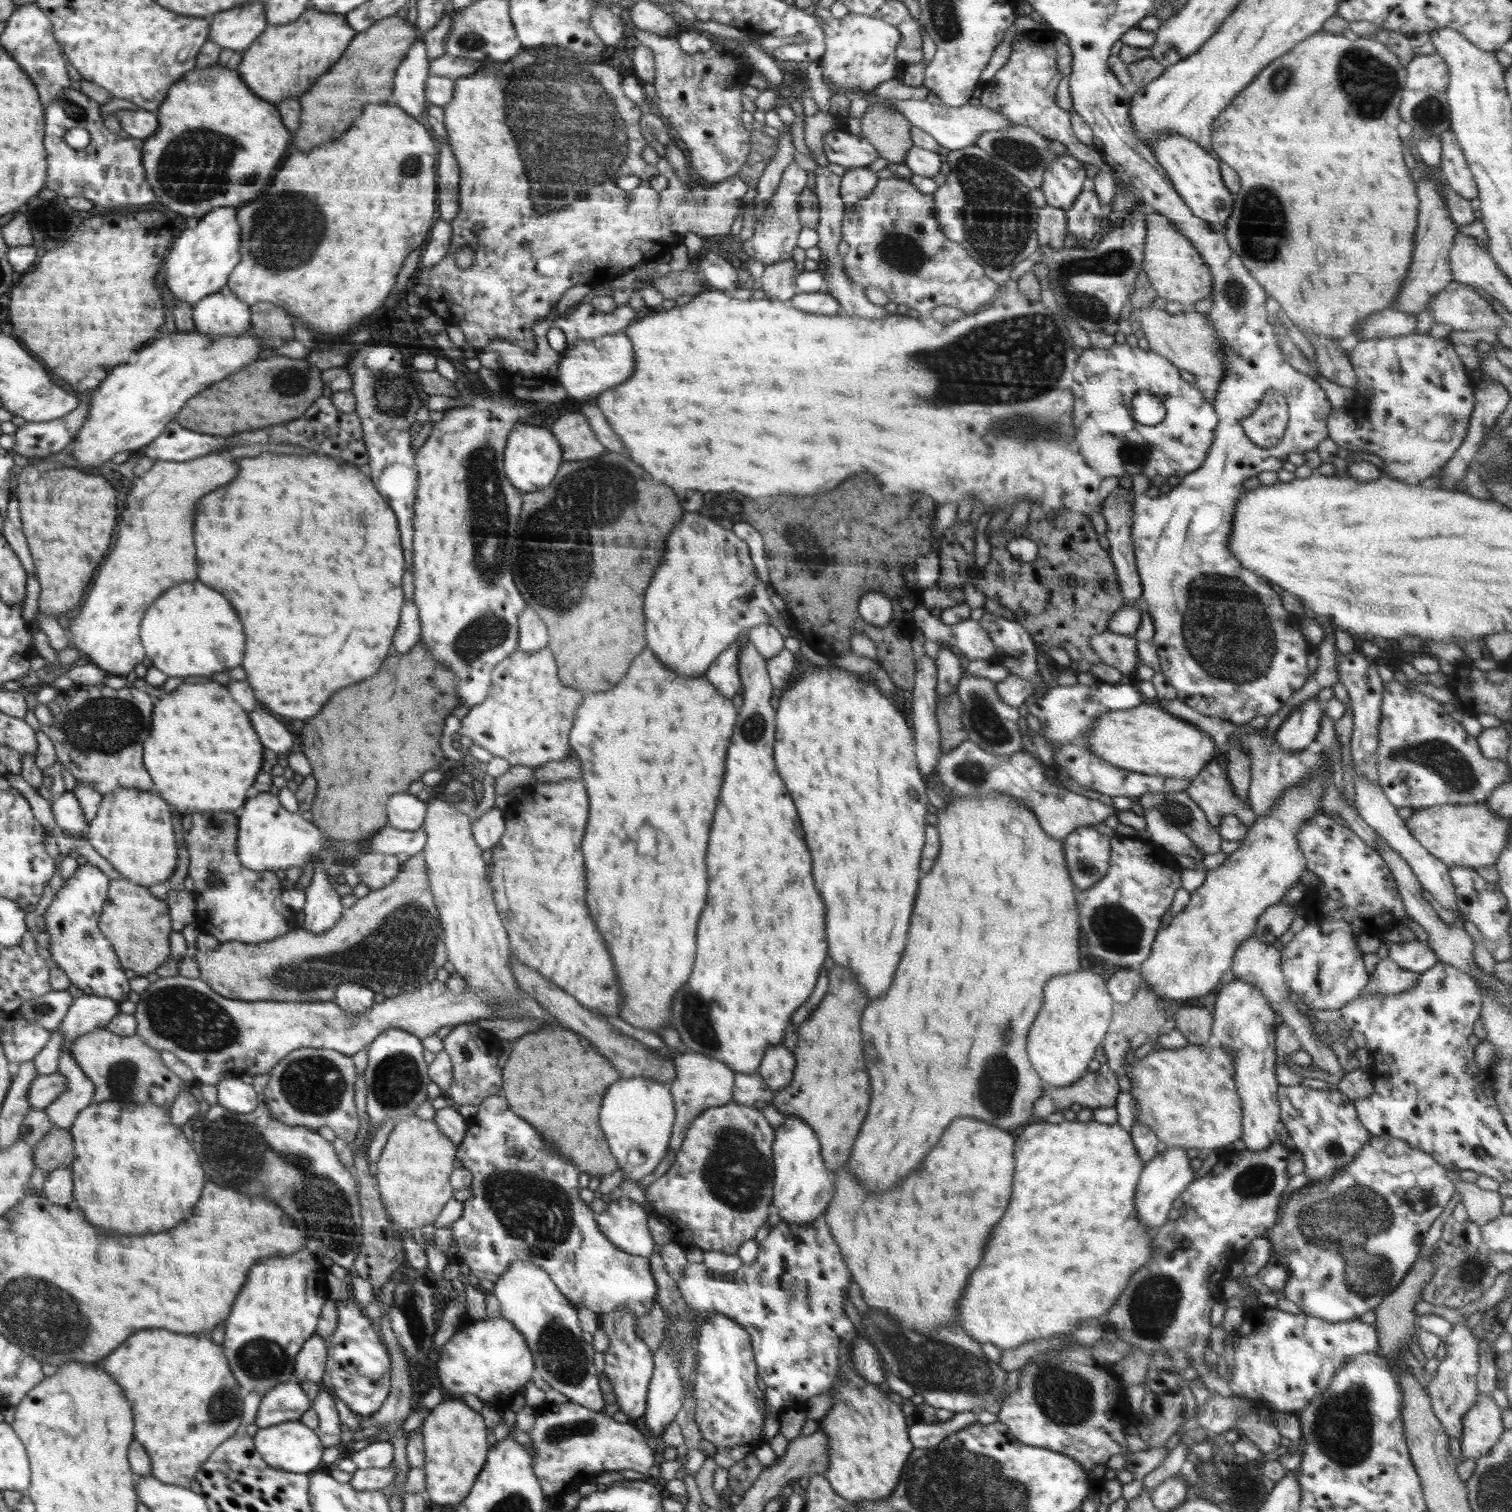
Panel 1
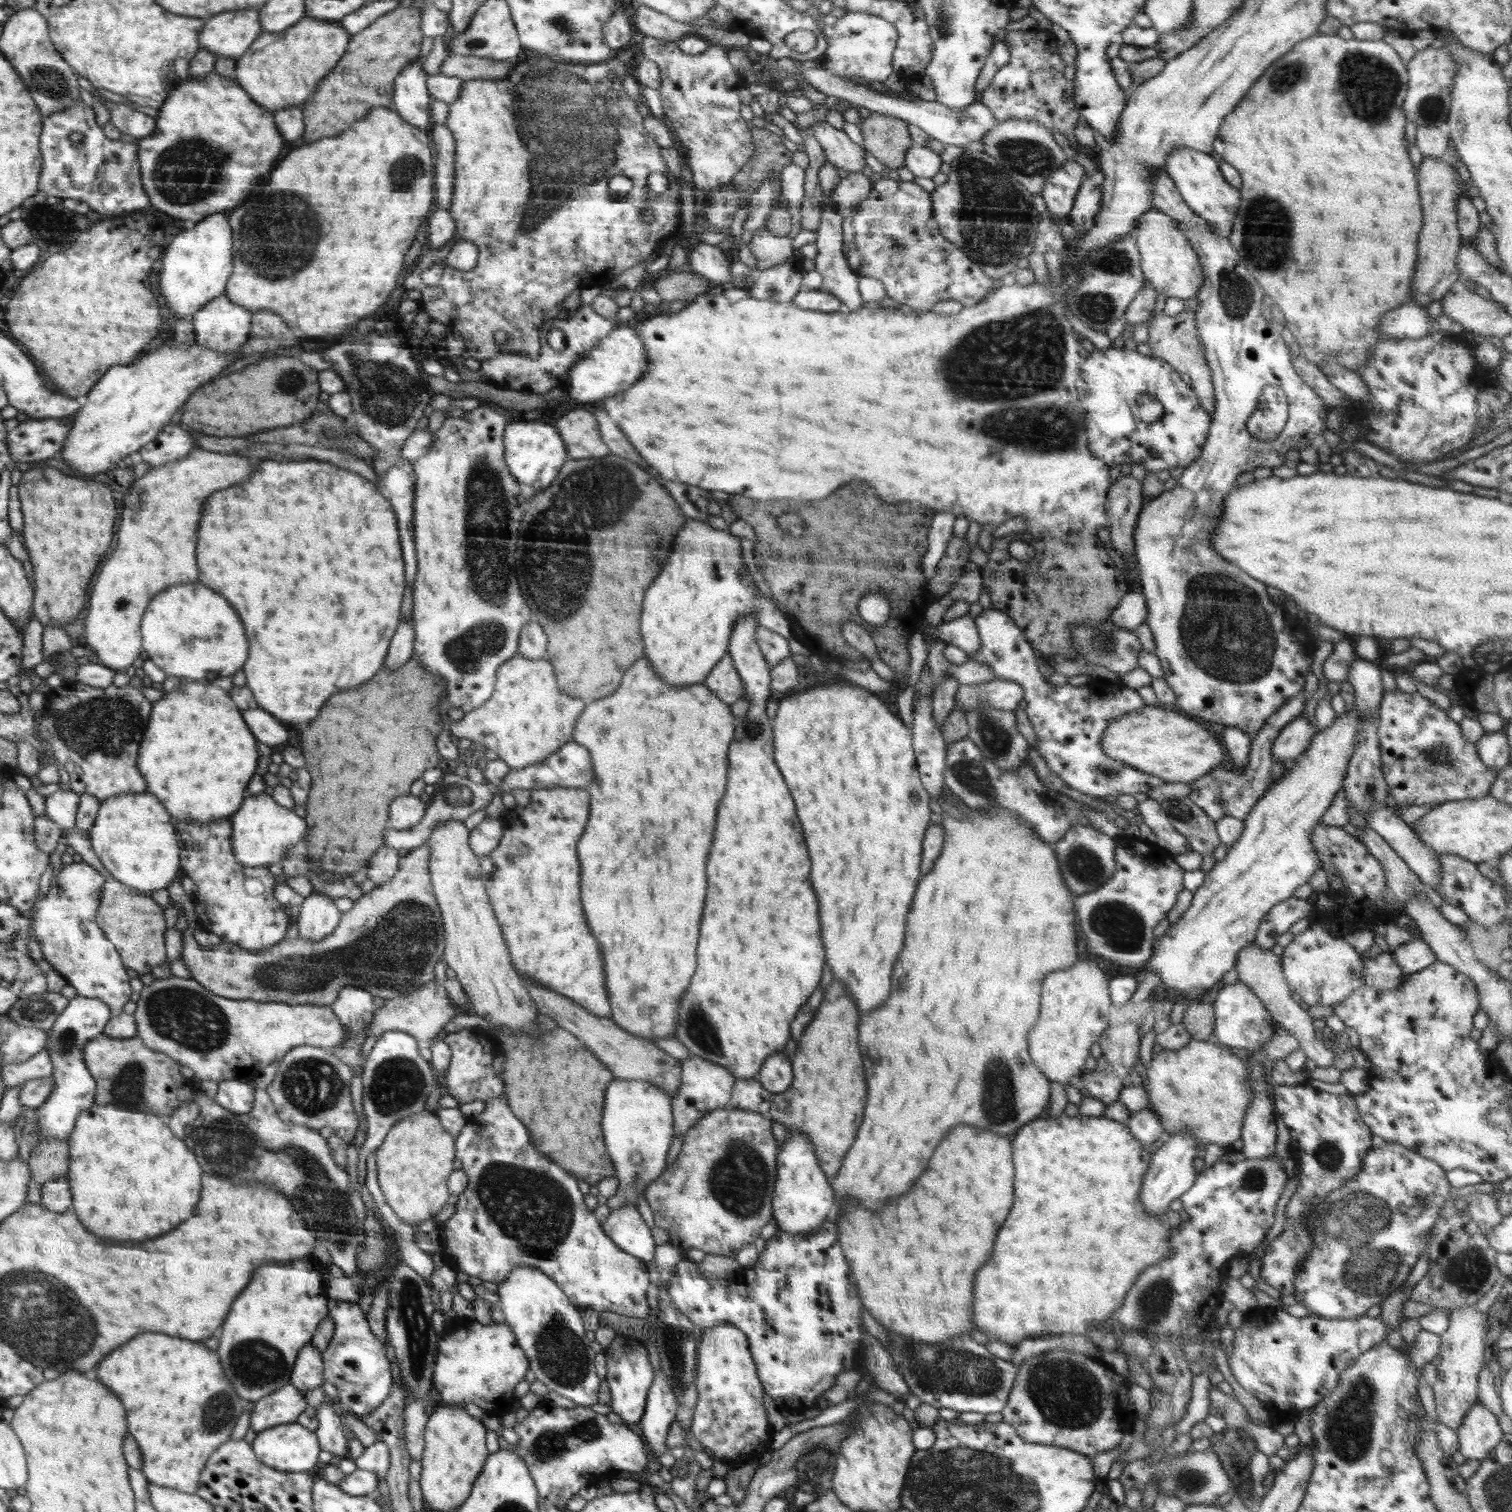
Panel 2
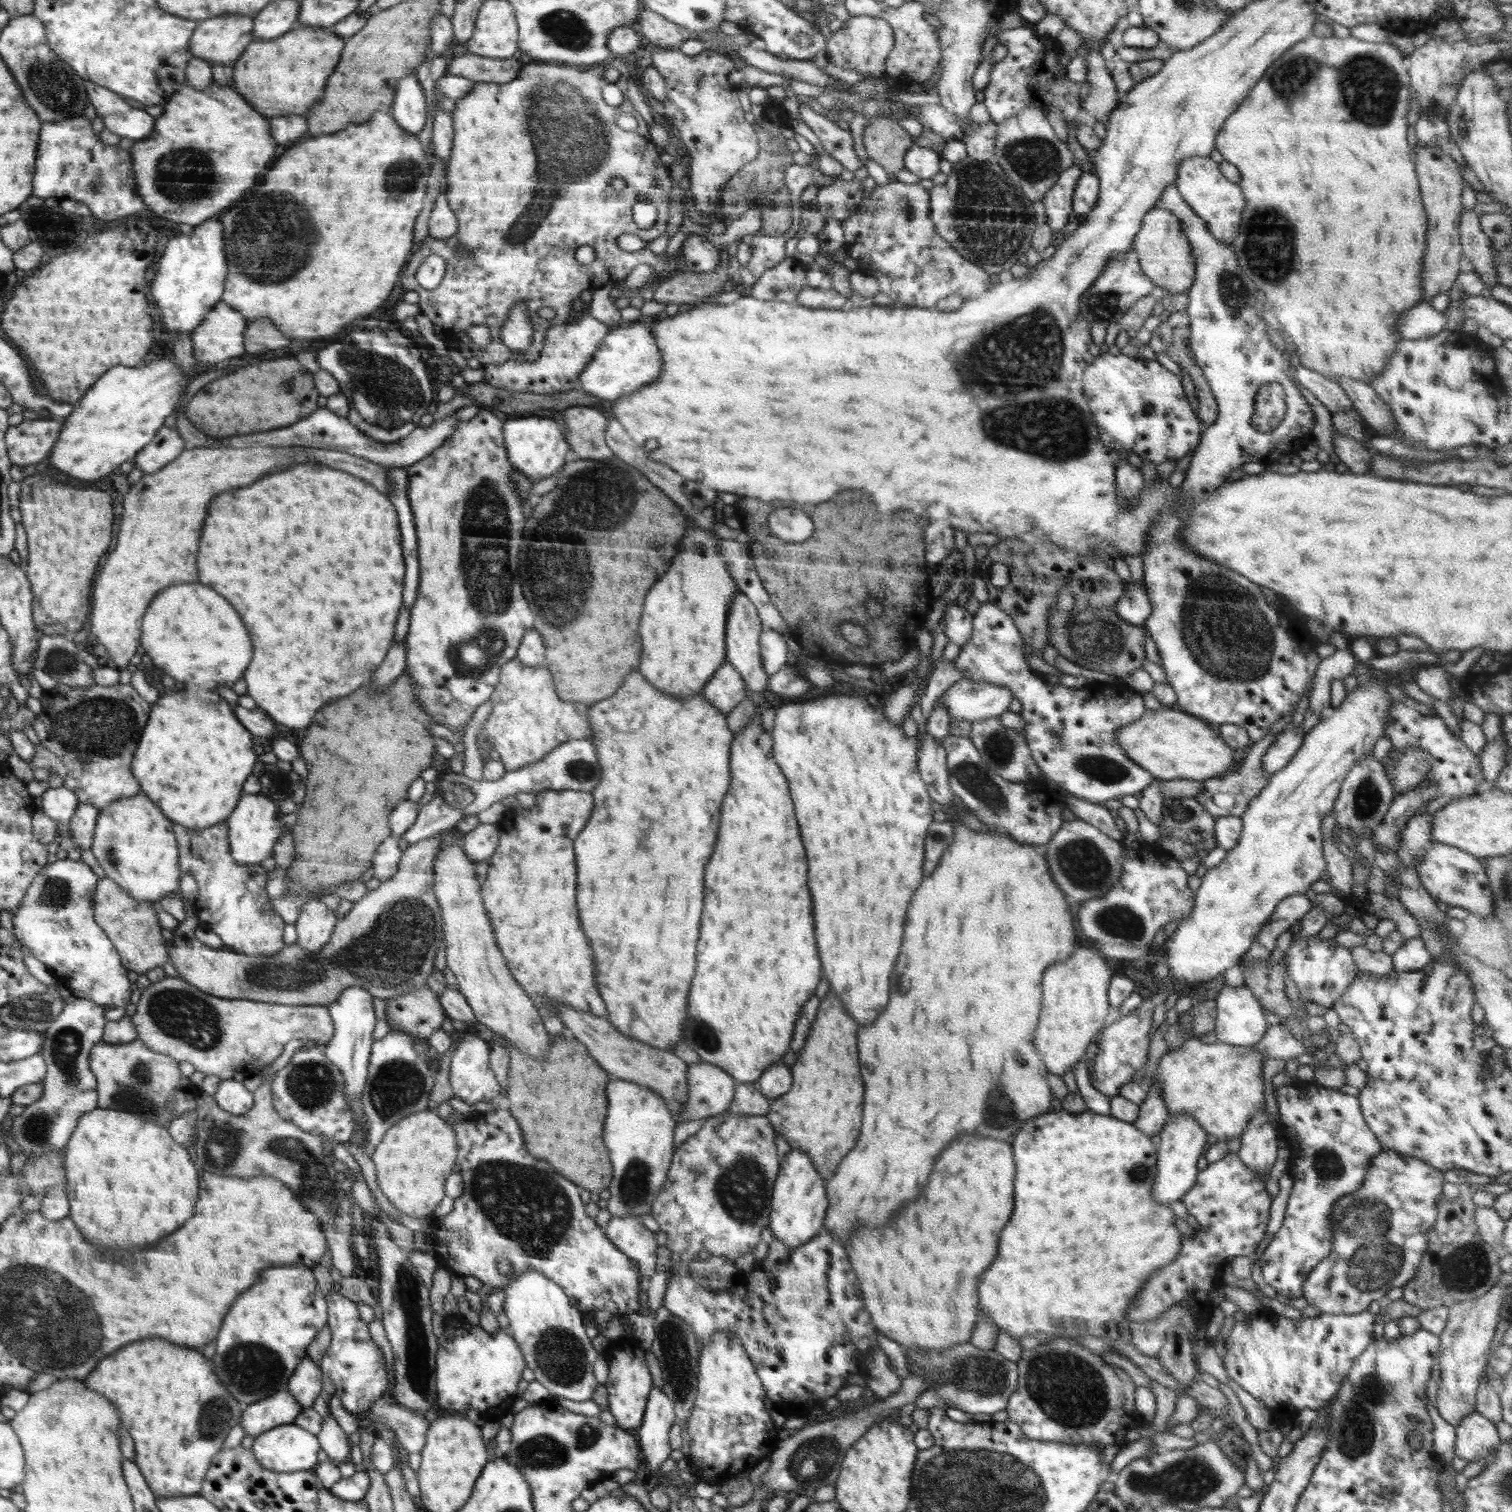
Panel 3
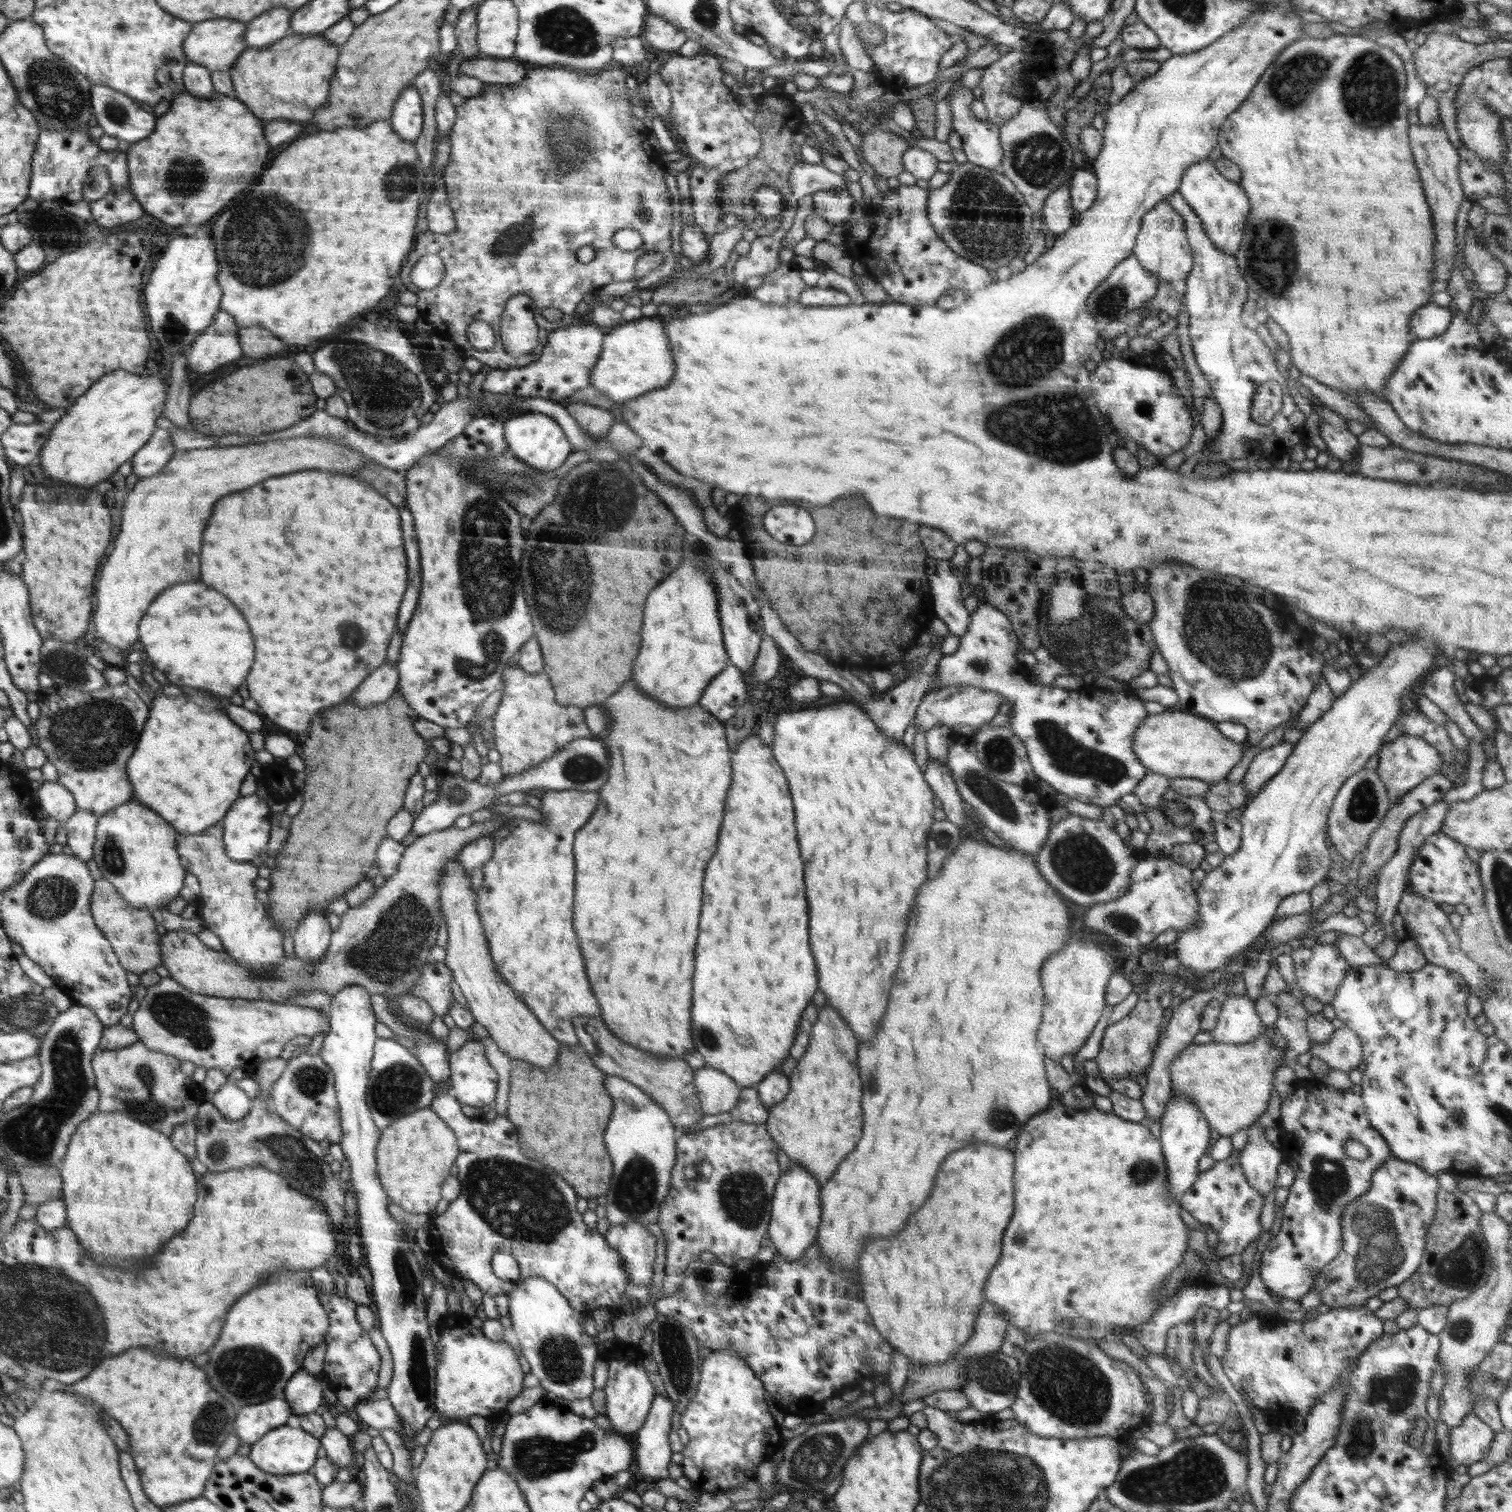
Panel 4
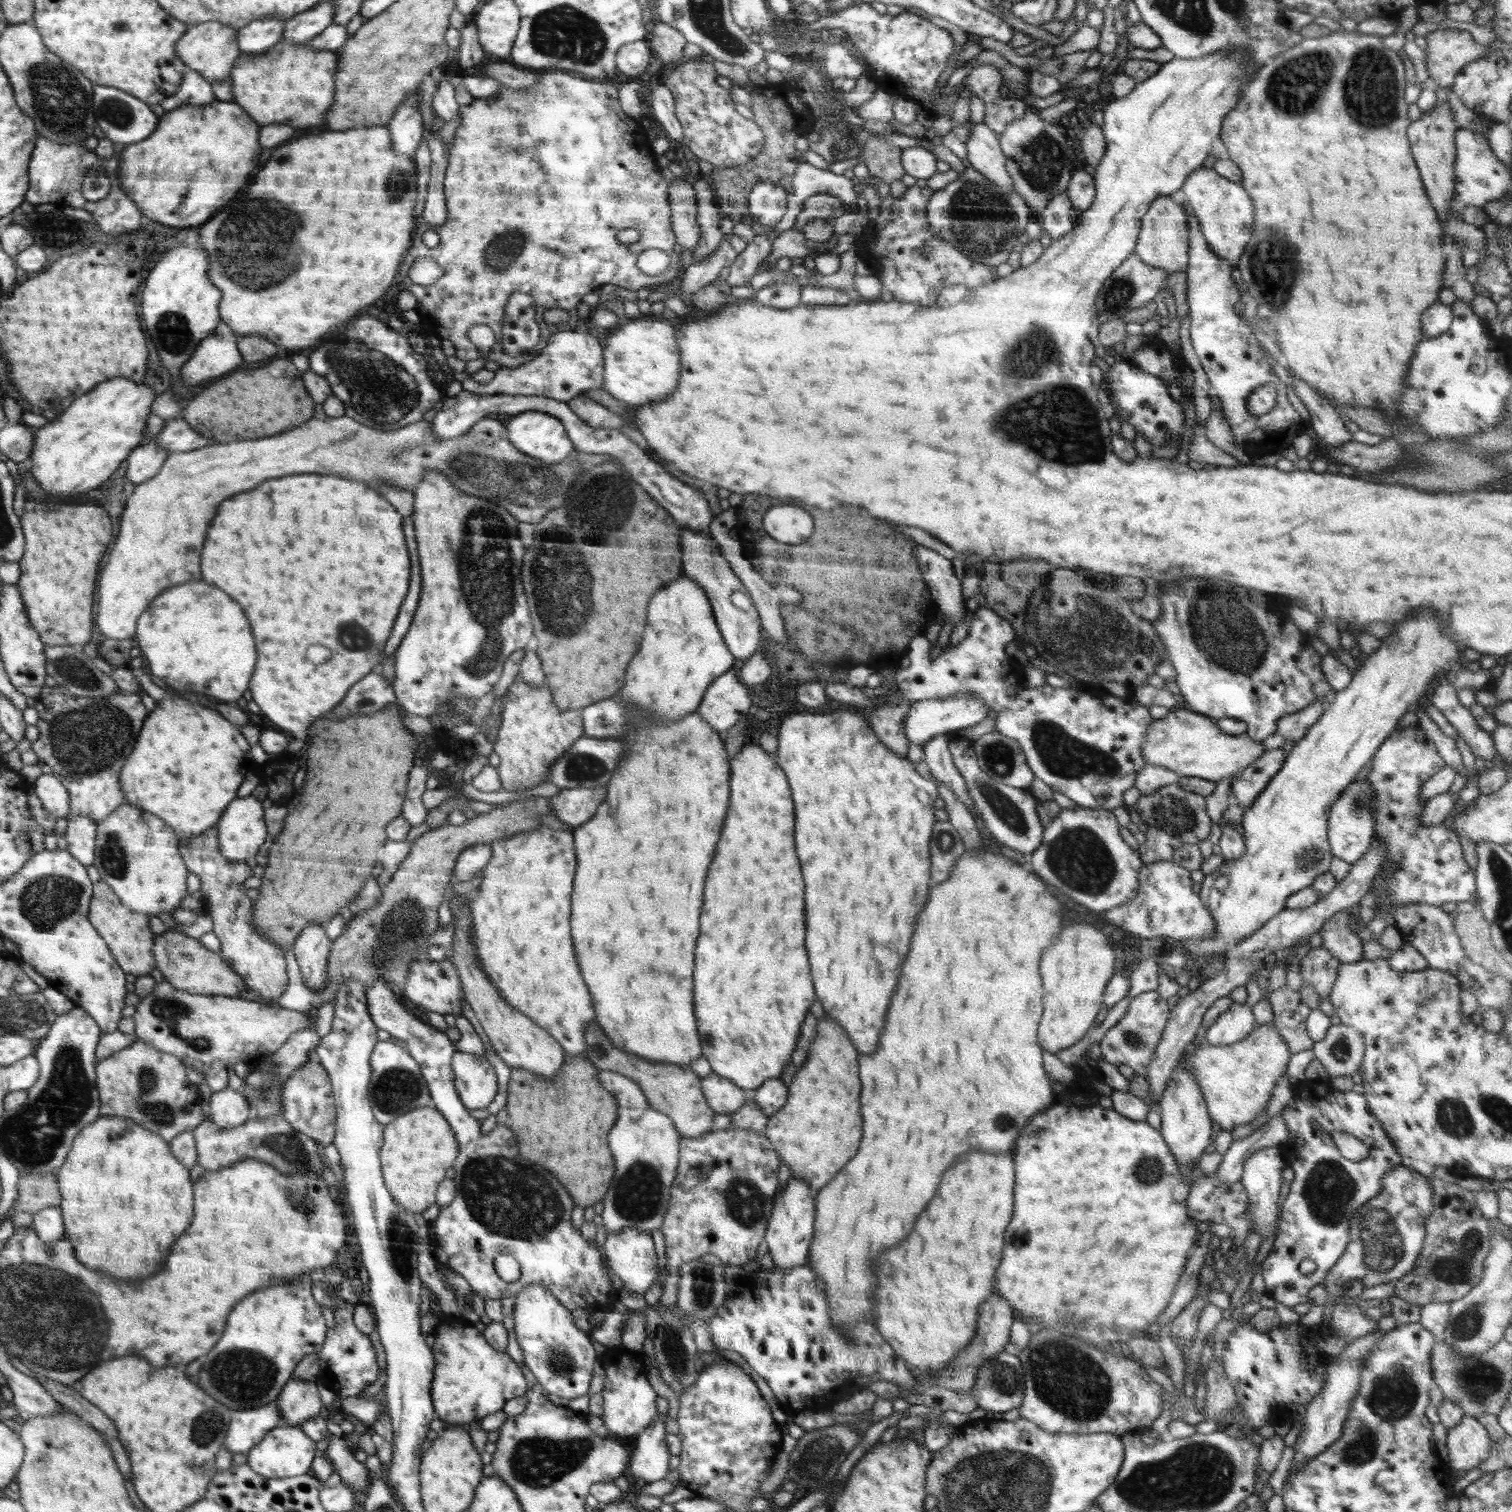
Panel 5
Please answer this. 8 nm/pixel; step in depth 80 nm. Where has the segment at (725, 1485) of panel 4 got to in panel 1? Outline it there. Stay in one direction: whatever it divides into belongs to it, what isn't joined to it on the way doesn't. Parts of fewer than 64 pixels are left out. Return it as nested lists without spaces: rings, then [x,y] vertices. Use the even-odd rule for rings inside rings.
[[[716,1313],[710,1318],[702,1320],[704,1328],[700,1328],[700,1336],[696,1340],[696,1367],[694,1370],[694,1398],[697,1405],[695,1408],[696,1425],[704,1440],[712,1442],[718,1448],[734,1448],[736,1446],[752,1446],[752,1450],[757,1445],[764,1442],[761,1434],[764,1425],[764,1412],[766,1409],[764,1396],[765,1392],[756,1385],[758,1374],[757,1364],[750,1348],[750,1335],[731,1317]]]

